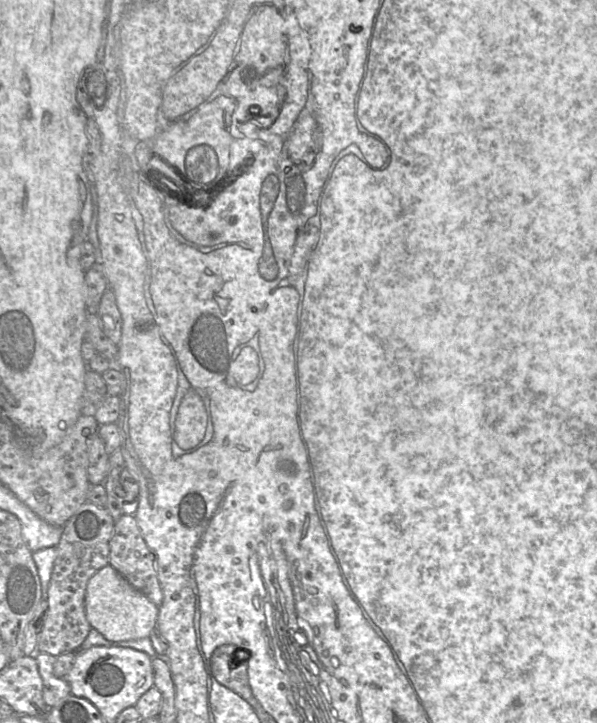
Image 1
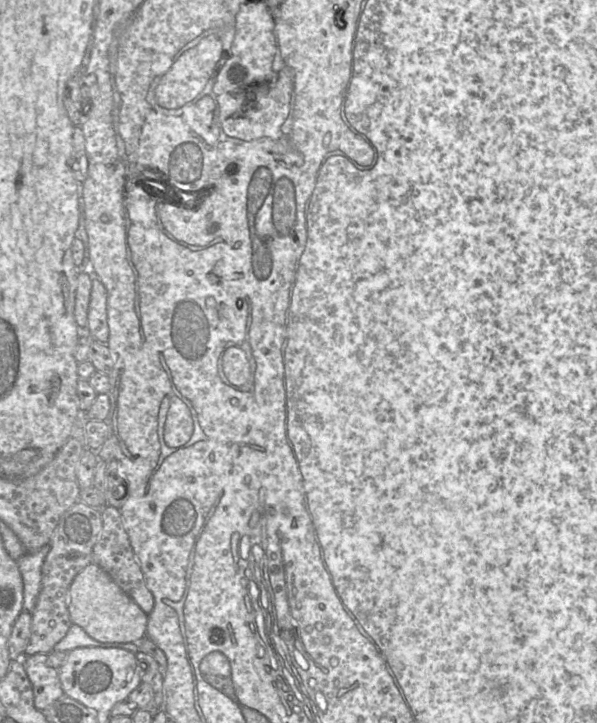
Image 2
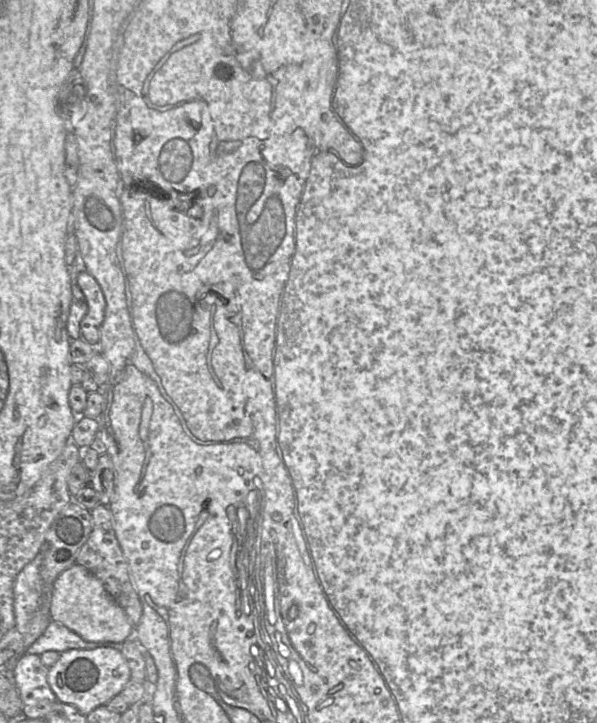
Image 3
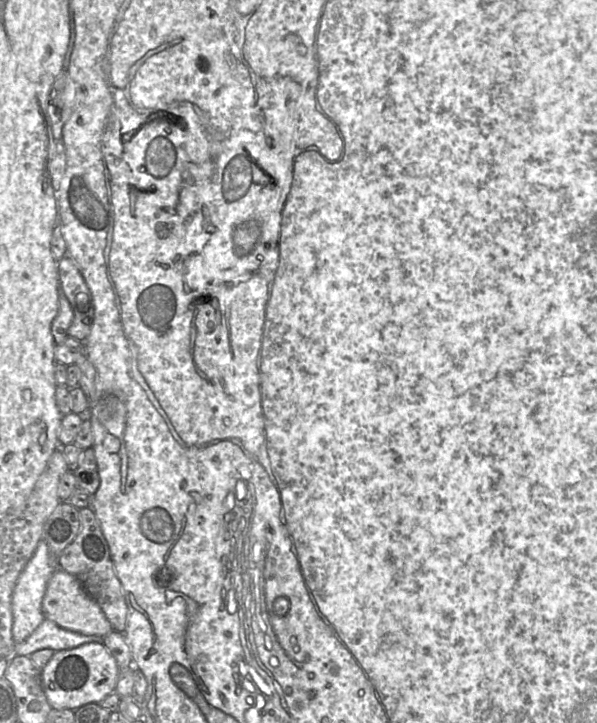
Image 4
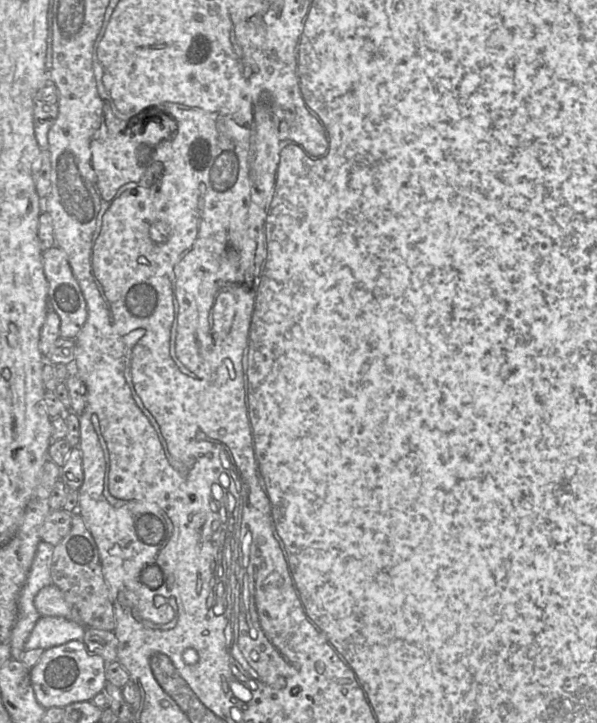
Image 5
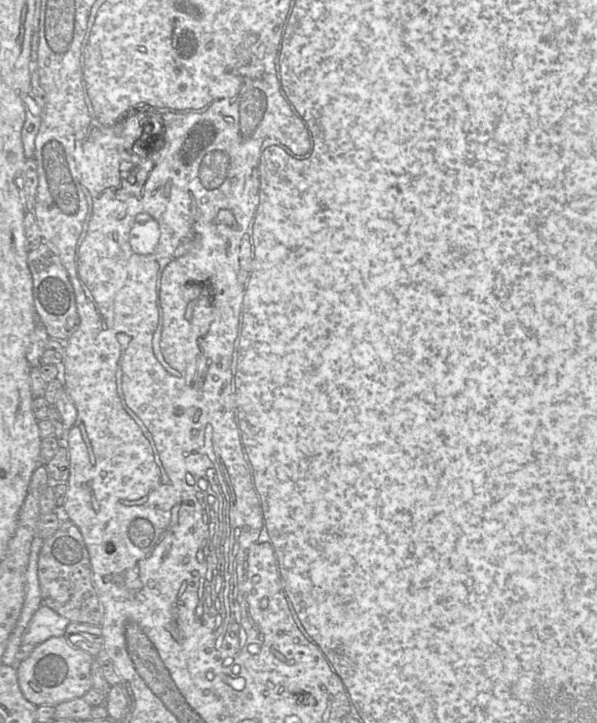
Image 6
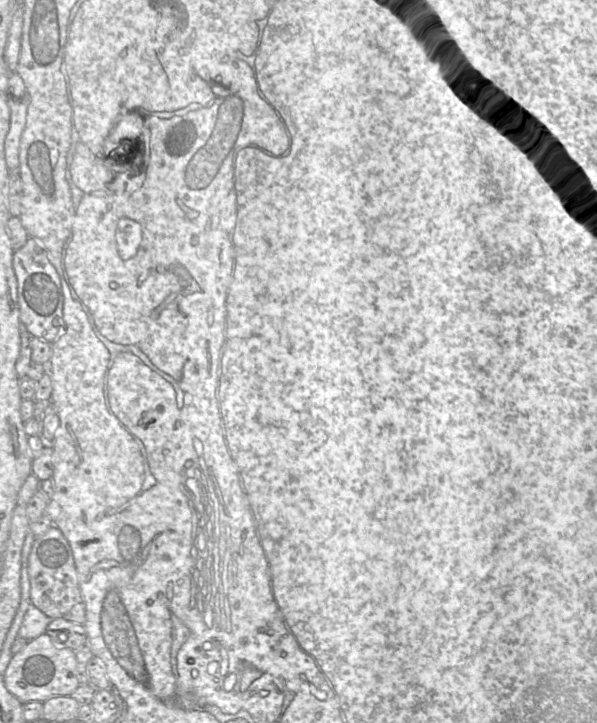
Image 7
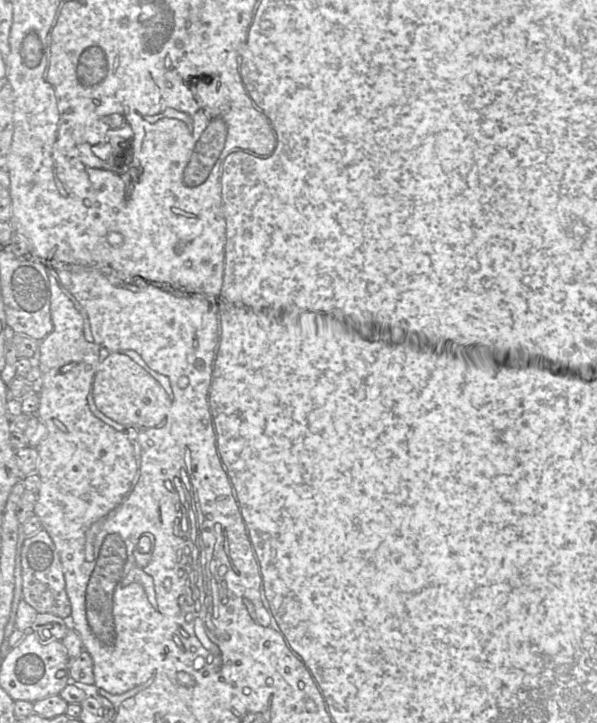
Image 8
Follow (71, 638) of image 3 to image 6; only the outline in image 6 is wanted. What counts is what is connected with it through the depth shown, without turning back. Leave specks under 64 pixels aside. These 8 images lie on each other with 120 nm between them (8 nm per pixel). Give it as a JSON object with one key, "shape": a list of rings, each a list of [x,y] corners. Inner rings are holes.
{"shape":[[[46,605],[34,613],[23,635],[23,644],[38,645],[52,637],[62,637],[70,621]]]}

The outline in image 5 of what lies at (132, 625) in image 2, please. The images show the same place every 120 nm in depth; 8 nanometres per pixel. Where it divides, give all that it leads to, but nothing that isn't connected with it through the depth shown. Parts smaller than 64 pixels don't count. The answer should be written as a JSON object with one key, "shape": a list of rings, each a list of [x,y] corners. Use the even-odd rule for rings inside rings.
{"shape":[[[52,583],[37,593],[34,605],[41,616],[64,617],[81,623],[77,612],[66,601],[62,591]]]}

